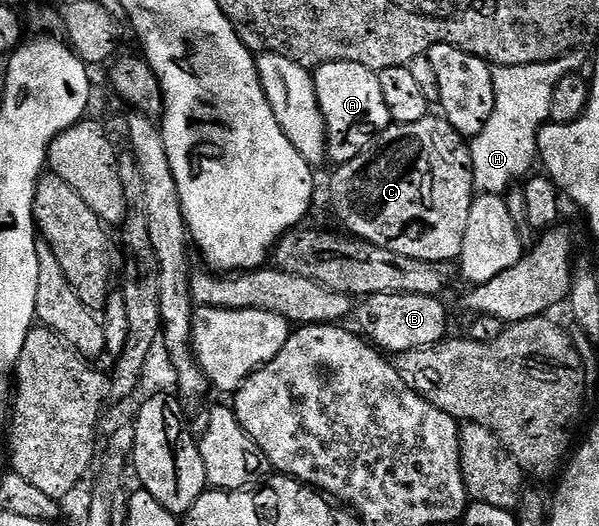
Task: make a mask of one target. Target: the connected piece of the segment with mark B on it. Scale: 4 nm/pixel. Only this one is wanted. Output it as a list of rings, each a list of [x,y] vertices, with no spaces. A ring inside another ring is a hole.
[[[375,293],[372,297],[362,298],[354,310],[354,320],[359,320],[358,332],[372,345],[378,347],[384,354],[398,355],[414,349],[424,349],[435,345],[448,336],[447,309],[439,297],[417,295],[416,293]]]

